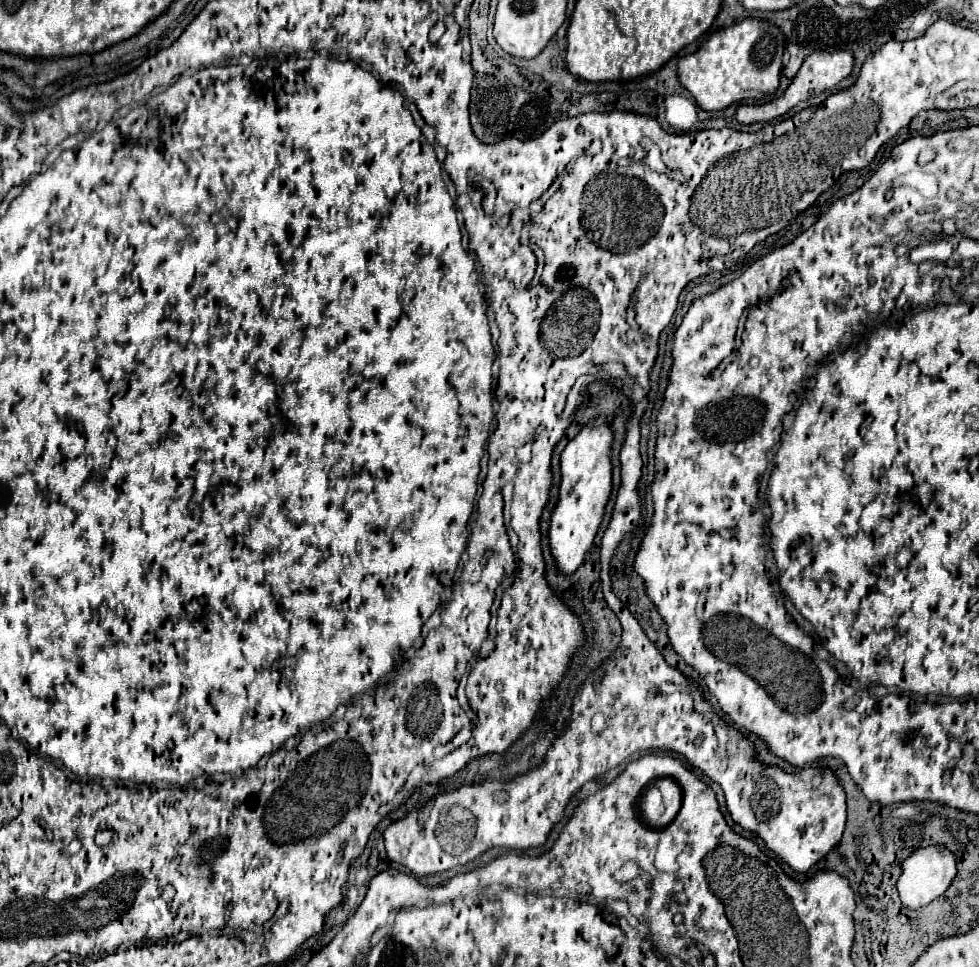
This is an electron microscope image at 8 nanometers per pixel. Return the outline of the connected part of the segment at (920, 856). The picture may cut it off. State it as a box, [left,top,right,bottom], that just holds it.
[898,846,956,908]

